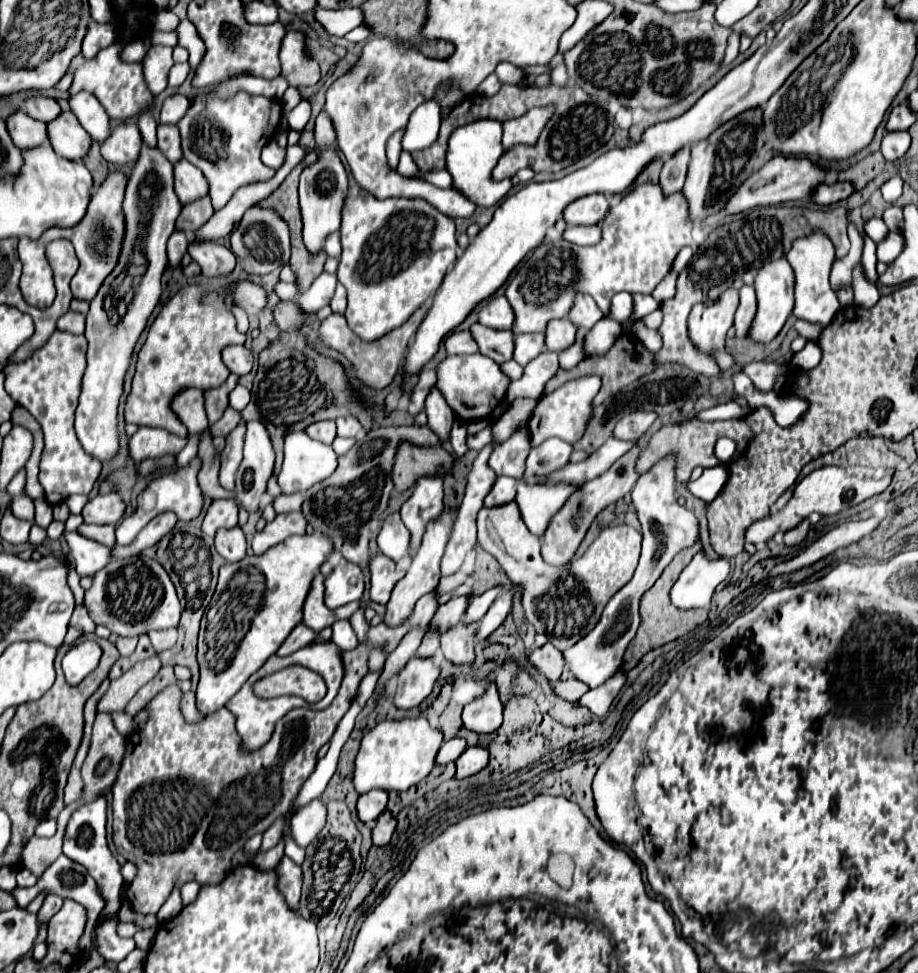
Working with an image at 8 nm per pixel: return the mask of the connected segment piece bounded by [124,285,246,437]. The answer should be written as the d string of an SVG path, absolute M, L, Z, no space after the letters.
M198 285L180 289L162 307L158 317L154 319L154 323L148 331L148 339L138 353L132 389L130 389L130 395L126 397L126 405L124 405L124 421L134 423L138 427L160 427L172 435L188 437L188 429L178 419L178 415L172 411L174 397L178 393L190 389L190 387L196 387L202 391L210 391L210 389L220 387L230 375L230 371L222 363L222 349L228 345L244 345L244 341L246 341L246 335L236 331L236 319L234 319L232 311L222 303L222 299L216 291L208 291L208 289L198 287Z

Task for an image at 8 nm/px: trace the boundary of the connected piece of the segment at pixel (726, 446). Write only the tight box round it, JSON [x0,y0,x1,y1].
[714,439,736,463]

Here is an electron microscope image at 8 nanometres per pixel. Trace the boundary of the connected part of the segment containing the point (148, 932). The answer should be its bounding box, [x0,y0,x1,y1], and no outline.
[134,927,156,951]

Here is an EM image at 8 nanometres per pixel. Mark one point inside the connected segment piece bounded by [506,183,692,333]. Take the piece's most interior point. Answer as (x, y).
(643, 232)

